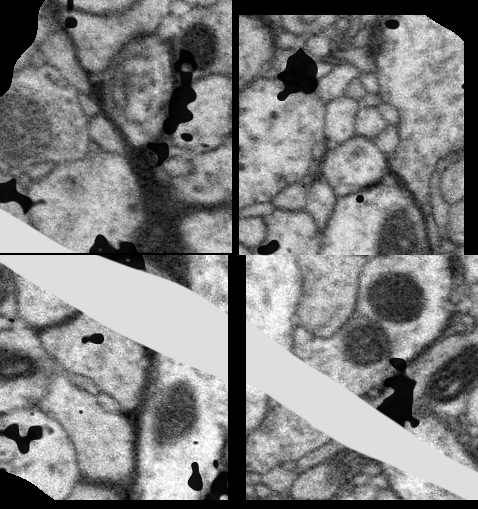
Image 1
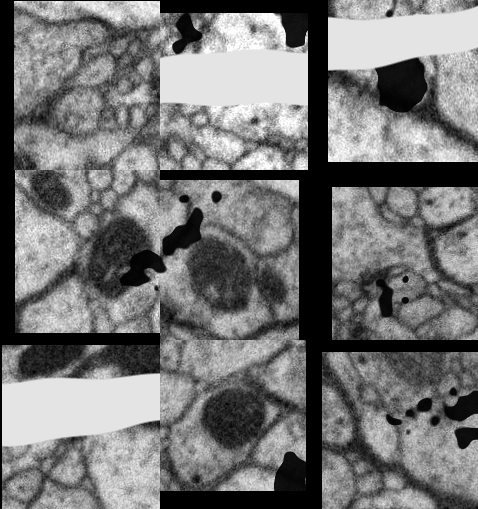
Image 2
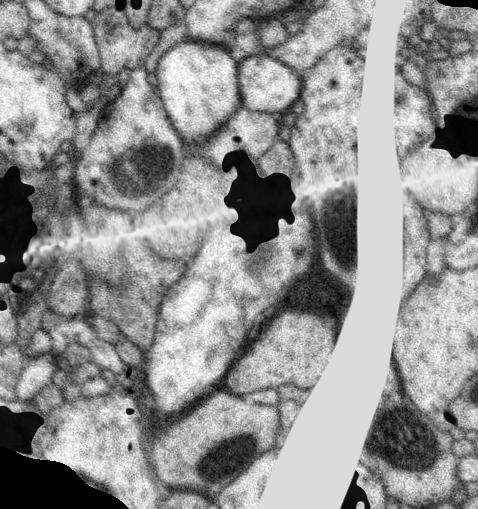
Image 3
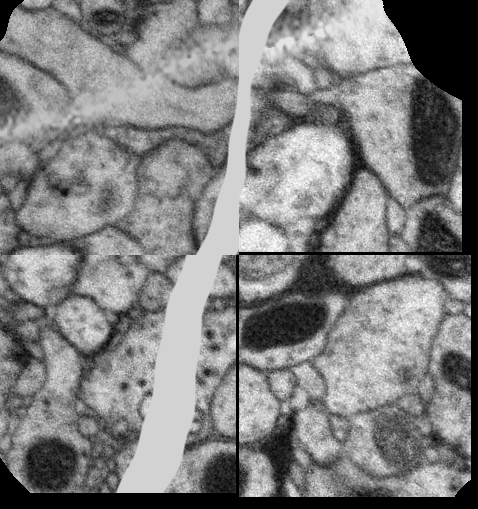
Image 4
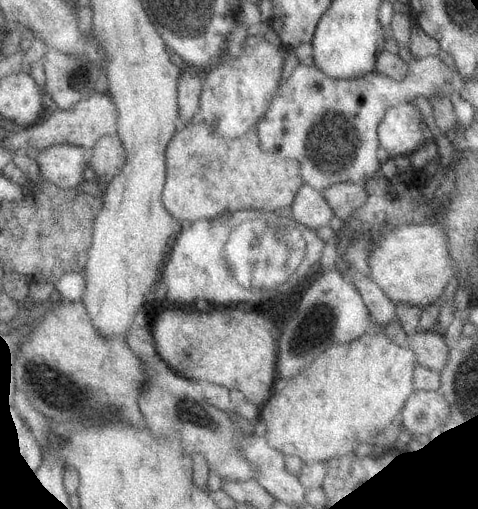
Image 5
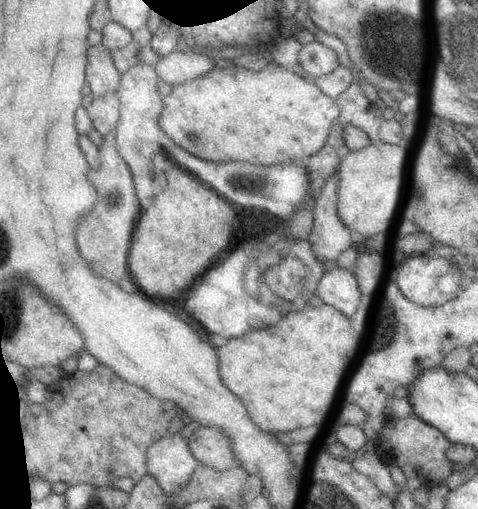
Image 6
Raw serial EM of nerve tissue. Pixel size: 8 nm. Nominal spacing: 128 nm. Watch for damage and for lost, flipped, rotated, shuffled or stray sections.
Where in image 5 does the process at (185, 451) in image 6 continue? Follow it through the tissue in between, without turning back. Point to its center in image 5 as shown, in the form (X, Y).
(62, 165)

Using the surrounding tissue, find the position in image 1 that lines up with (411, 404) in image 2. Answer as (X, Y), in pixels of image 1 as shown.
(79, 153)

